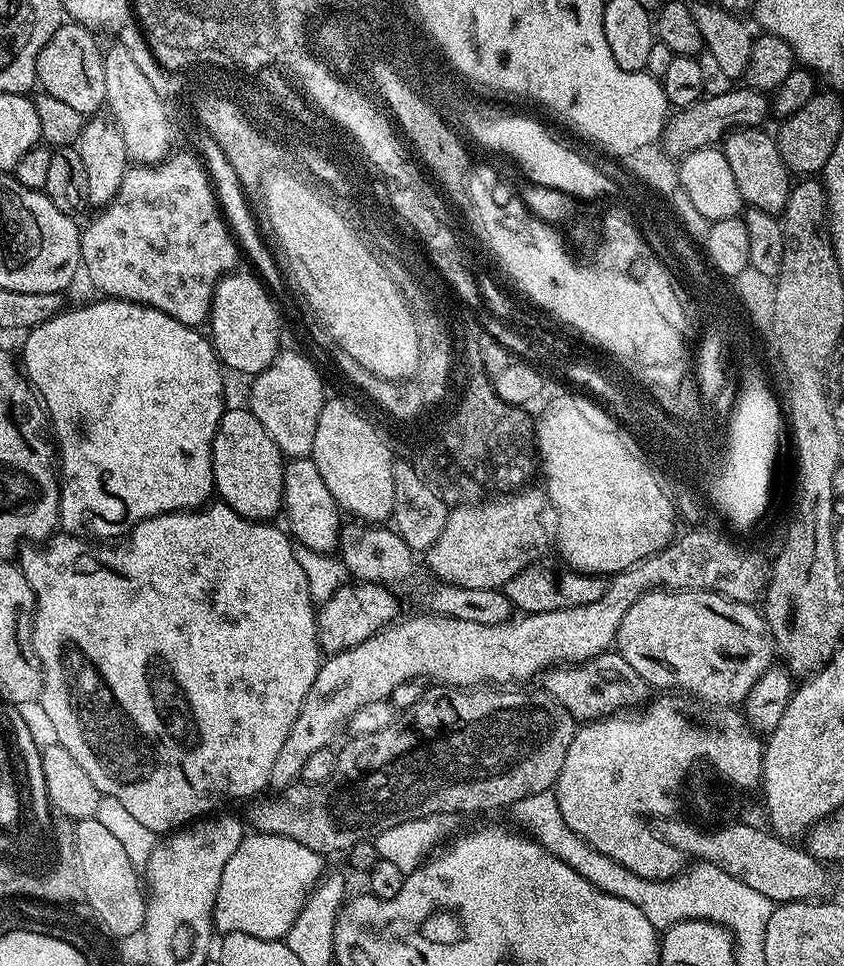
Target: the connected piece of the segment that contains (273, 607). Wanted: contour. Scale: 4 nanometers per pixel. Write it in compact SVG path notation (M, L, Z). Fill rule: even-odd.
M212 502L212 503L209 503L209 504L208 504L208 505L207 505L207 506L205 506L205 507L202 507L202 508L197 508L197 509L195 509L195 510L189 510L189 511L186 511L186 512L164 512L164 513L162 513L162 515L160 515L160 516L151 516L151 517L150 517L150 518L146 518L146 519L145 519L145 520L143 520L143 521L142 521L142 522L138 522L138 523L137 523L137 524L136 524L136 525L134 525L134 527L132 527L132 530L131 530L131 532L129 532L129 533L127 533L127 535L125 535L125 536L124 536L124 537L123 537L123 539L121 539L121 540L120 540L120 541L119 541L119 542L89 542L89 541L88 541L88 540L87 540L87 539L84 539L84 538L81 538L81 537L78 537L78 536L73 536L73 535L71 535L71 534L56 534L56 535L53 535L53 536L52 536L52 537L51 537L51 539L49 539L49 540L48 540L48 541L47 541L47 542L44 542L44 543L41 543L41 544L40 544L40 545L39 545L39 546L24 546L24 547L21 547L21 548L20 548L20 549L19 549L19 552L18 552L18 567L19 567L19 569L20 569L20 573L21 573L21 574L22 574L22 575L23 575L23 576L24 576L24 577L25 577L25 578L26 578L26 582L30 582L30 586L31 586L31 587L32 587L32 589L33 589L33 590L34 590L34 594L35 594L35 595L36 595L36 614L35 614L35 616L33 616L33 618L32 618L32 641L33 641L33 642L34 642L34 650L35 650L35 651L36 651L36 653L37 653L37 654L38 654L38 662L39 662L39 663L40 663L40 665L41 665L41 666L42 666L42 674L43 674L43 675L44 675L44 685L43 685L43 686L42 686L42 690L41 690L41 691L40 691L40 699L39 699L39 702L40 702L40 704L41 704L41 706L43 706L43 707L44 707L44 708L45 708L45 710L46 710L46 718L47 718L47 719L48 719L48 722L49 722L49 725L50 725L50 732L51 732L51 735L52 735L52 736L53 736L53 737L54 737L54 740L55 740L55 743L58 743L58 744L61 744L61 746L62 746L62 747L63 747L63 748L65 748L65 749L66 749L66 750L70 750L70 758L74 758L74 762L78 762L78 766L82 766L82 770L86 770L86 774L90 774L90 782L94 782L94 786L95 786L95 787L96 787L96 789L97 789L97 790L98 790L98 791L99 791L99 792L100 792L100 795L101 795L101 796L109 796L109 797L110 797L110 798L118 798L118 802L122 802L122 806L123 806L123 808L125 808L125 810L126 810L126 811L128 811L128 813L129 813L129 814L131 814L131 816L132 816L132 817L134 817L134 818L135 818L135 820L136 820L136 821L138 821L138 822L142 822L142 826L146 826L146 830L147 830L147 831L148 831L148 833L149 833L149 834L156 834L156 832L160 832L160 833L159 833L159 834L167 834L167 833L169 833L169 832L171 832L171 831L173 831L173 830L175 830L175 829L177 829L177 828L179 828L179 827L181 827L181 826L187 826L187 825L189 825L189 824L191 824L191 823L192 823L192 821L193 821L193 820L199 820L199 819L201 819L201 818L204 818L204 817L207 817L207 816L208 816L208 815L209 815L209 814L212 814L212 813L215 813L215 812L216 812L216 811L217 811L217 809L219 809L219 808L216 808L216 807L218 807L218 806L219 806L219 804L220 804L220 803L222 803L222 802L223 802L223 800L240 800L240 799L242 799L242 798L243 798L243 796L252 796L252 795L253 795L253 796L252 796L252 797L255 797L255 796L256 796L256 795L257 795L257 794L260 794L260 793L256 793L256 794L255 794L255 792L260 792L260 791L262 791L262 790L263 790L263 788L264 788L264 787L266 787L266 786L267 786L267 787L269 787L269 784L270 784L270 781L271 781L271 778L272 778L272 771L273 771L273 770L274 770L274 762L275 762L275 761L276 761L276 759L277 759L277 758L278 758L278 754L279 754L279 753L280 753L280 751L281 751L281 750L282 750L282 746L283 746L283 745L284 745L284 743L285 743L285 742L286 742L286 738L287 738L287 737L288 737L288 735L289 735L289 734L290 734L290 730L291 730L291 729L292 729L292 727L293 727L293 726L294 726L294 722L295 722L295 721L296 721L296 719L297 719L297 718L298 718L298 714L299 714L299 713L300 713L300 711L301 711L301 710L302 710L302 702L303 702L303 701L304 701L304 699L305 699L305 698L306 698L306 694L310 694L310 686L314 686L314 682L315 682L315 681L316 681L316 675L317 675L317 674L318 674L318 670L319 670L319 669L320 669L320 665L321 665L321 663L322 663L322 649L321 649L321 646L320 646L320 637L319 637L319 635L318 635L318 629L317 629L317 626L316 626L316 617L317 617L317 615L318 615L318 612L317 612L317 609L316 609L316 608L315 608L315 607L314 607L314 601L313 601L313 599L312 599L312 596L311 596L311 592L310 592L310 586L308 586L308 585L307 585L307 580L306 580L306 574L304 574L304 573L303 573L303 570L302 570L302 568L301 568L301 566L298 566L298 561L297 561L297 559L296 559L296 558L294 558L294 548L293 548L293 545L294 545L294 544L293 544L293 541L292 541L292 540L291 540L291 539L290 539L290 536L289 536L289 533L288 533L288 532L287 532L287 531L285 531L285 529L284 529L284 528L283 528L283 527L280 527L280 528L281 528L281 529L280 529L280 528L275 528L275 526L274 526L274 525L275 525L275 523L272 523L272 522L265 522L265 521L262 521L262 520L247 520L247 519L246 519L246 517L245 517L245 516L240 516L240 515L239 515L239 514L238 514L238 513L236 513L236 511L235 511L235 510L233 510L233 508L232 508L232 507L230 507L230 506L229 506L229 505L228 505L228 504L225 504L225 503L223 503L223 502Z

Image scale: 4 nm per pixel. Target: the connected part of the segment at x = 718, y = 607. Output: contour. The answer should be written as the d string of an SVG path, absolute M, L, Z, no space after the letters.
M653 590L626 610L615 651L656 690L679 690L713 706L736 706L774 663L772 632L761 609L703 590Z

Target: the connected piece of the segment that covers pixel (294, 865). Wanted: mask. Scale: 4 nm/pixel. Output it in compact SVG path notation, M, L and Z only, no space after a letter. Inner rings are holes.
M246 836L222 870L213 908L213 925L222 934L246 933L260 939L287 937L309 893L323 877L323 855L285 836Z

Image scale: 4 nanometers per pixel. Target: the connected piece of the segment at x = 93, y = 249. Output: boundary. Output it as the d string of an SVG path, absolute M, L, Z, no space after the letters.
M173 151L167 160L161 160L158 164L136 164L129 167L128 172L122 178L122 186L118 186L118 194L110 203L103 205L97 211L100 213L88 225L86 223L83 225L80 233L80 258L83 271L85 273L88 271L89 282L105 297L117 300L134 300L138 304L146 304L149 308L156 308L168 316L173 316L175 320L183 324L200 326L203 320L205 323L209 319L212 311L212 293L216 284L223 276L229 275L237 267L238 244L221 212L216 192L209 180L205 165L198 155L191 151L188 152Z

